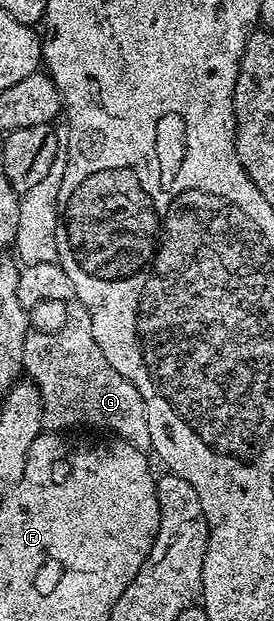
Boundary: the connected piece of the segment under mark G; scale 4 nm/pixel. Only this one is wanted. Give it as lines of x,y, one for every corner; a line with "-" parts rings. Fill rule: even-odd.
43,263
26,266
19,276
19,304
29,317
29,331
25,337
24,369
41,392
45,404
44,429
49,432
69,432
72,426
94,426
97,430
110,430
122,442
145,448
149,446
147,412
143,408
143,396
111,364
95,340
91,328
91,316
79,300
67,272
57,263

